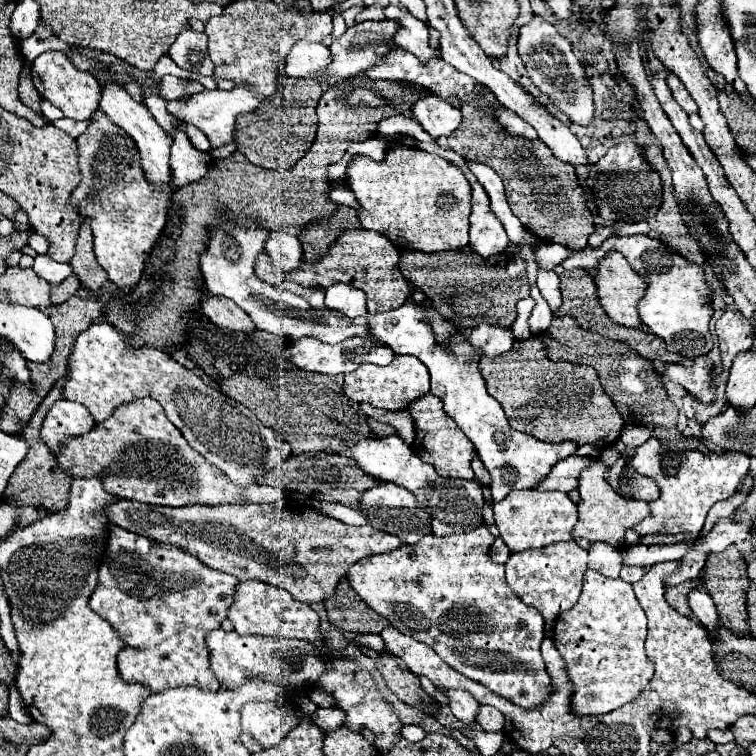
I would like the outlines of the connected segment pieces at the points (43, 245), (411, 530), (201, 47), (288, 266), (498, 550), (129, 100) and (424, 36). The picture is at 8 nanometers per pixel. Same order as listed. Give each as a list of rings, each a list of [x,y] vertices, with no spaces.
[[[31,233],[29,237],[29,245],[39,253],[39,255],[45,255],[49,251],[49,241],[37,233]]]
[[[381,483],[379,487],[367,489],[361,497],[361,511],[367,515],[371,527],[385,531],[385,533],[391,533],[391,535],[397,535],[407,545],[415,545],[421,541],[421,537],[433,533],[431,517],[427,515],[425,509],[417,507],[415,495],[395,483]]]
[[[193,29],[183,31],[169,49],[169,57],[181,69],[195,69],[199,75],[213,75],[213,61],[207,55],[207,35]]]
[[[271,233],[265,243],[265,253],[277,271],[293,273],[303,263],[303,249],[297,237],[289,233]]]
[[[495,539],[493,547],[491,547],[491,559],[495,563],[505,563],[509,559],[509,555],[511,555],[509,547],[505,543],[501,543],[501,539]]]
[[[107,83],[101,89],[101,101],[99,101],[99,109],[111,117],[113,123],[117,123],[121,129],[127,131],[127,135],[131,135],[139,147],[141,153],[141,165],[145,169],[145,175],[157,183],[157,185],[167,185],[171,187],[171,169],[169,169],[169,151],[171,151],[171,137],[157,125],[155,117],[149,113],[145,103],[135,101],[125,87],[117,85],[117,83]]]
[[[397,5],[385,7],[385,15],[391,19],[399,19],[401,23],[401,29],[395,35],[395,43],[399,47],[413,53],[421,63],[427,63],[429,59],[441,59],[441,49],[429,45],[429,31],[423,21],[415,19],[411,13]]]

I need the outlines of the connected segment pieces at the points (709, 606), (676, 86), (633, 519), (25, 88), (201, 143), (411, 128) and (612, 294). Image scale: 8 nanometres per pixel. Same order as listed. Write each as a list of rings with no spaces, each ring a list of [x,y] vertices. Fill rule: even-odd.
[[[695,589],[691,593],[691,597],[689,597],[689,607],[693,611],[693,617],[697,617],[709,631],[717,631],[721,621],[719,621],[719,615],[717,615],[713,599],[705,591]]]
[[[669,73],[669,75],[667,75],[667,83],[669,83],[669,89],[671,89],[675,101],[685,109],[685,113],[689,113],[689,115],[691,115],[691,113],[697,113],[697,103],[693,101],[691,93],[685,89],[685,85],[681,83],[681,79],[675,77],[673,73]]]
[[[593,459],[593,465],[583,471],[583,475],[579,477],[579,493],[581,493],[581,501],[579,501],[579,521],[575,525],[575,529],[571,531],[573,539],[587,539],[589,543],[609,543],[617,549],[625,547],[625,531],[633,529],[637,523],[641,523],[645,517],[651,515],[651,509],[645,501],[633,501],[633,499],[625,499],[621,495],[617,495],[613,491],[613,487],[607,483],[605,479],[605,471],[607,467],[603,465],[603,461]]]
[[[27,65],[23,67],[21,71],[21,83],[19,83],[19,97],[21,101],[33,109],[33,111],[39,111],[39,101],[41,101],[41,95],[39,91],[33,87],[33,81],[31,81],[31,73],[27,69]]]
[[[185,125],[185,135],[189,137],[189,141],[191,141],[191,145],[193,145],[195,149],[199,149],[199,151],[209,151],[209,149],[211,149],[211,145],[209,145],[207,139],[205,139],[205,135],[203,135],[197,127]]]
[[[401,115],[383,119],[383,121],[379,123],[379,133],[383,133],[383,135],[399,135],[399,133],[407,133],[407,135],[413,135],[415,139],[419,139],[419,141],[437,143],[433,137],[429,137],[429,135],[423,131],[423,127],[421,127],[417,121],[411,121],[411,119],[401,117]]]
[[[609,253],[601,265],[597,267],[595,271],[595,285],[597,285],[597,293],[599,293],[599,299],[603,303],[603,309],[607,311],[607,315],[619,323],[619,325],[625,325],[625,327],[631,327],[631,329],[641,329],[643,321],[639,317],[639,311],[637,311],[637,303],[641,301],[641,297],[645,295],[647,291],[647,281],[627,263],[627,259],[619,253]]]

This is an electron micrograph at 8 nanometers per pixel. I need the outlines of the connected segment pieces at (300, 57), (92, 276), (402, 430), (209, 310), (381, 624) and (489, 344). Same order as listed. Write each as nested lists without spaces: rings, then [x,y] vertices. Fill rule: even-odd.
[[[299,41],[285,59],[285,73],[289,77],[317,77],[329,71],[331,51],[325,43]]]
[[[87,221],[81,223],[75,255],[69,265],[73,267],[73,273],[79,277],[79,281],[91,291],[97,291],[107,281],[107,273],[99,267],[99,263],[95,259],[93,235],[91,235],[91,227]]]
[[[361,403],[361,409],[363,409],[363,413],[367,417],[373,417],[377,421],[383,421],[383,423],[395,427],[399,431],[399,437],[405,443],[413,443],[413,439],[415,439],[415,423],[413,423],[411,413],[407,409],[401,409],[401,411],[383,411],[383,409],[371,407],[369,403]]]
[[[201,289],[201,309],[203,309],[203,315],[207,315],[207,319],[215,323],[221,331],[229,331],[229,333],[255,333],[257,331],[251,317],[245,311],[241,311],[235,303],[223,297],[207,299],[203,289]]]
[[[347,579],[339,583],[337,595],[325,601],[325,609],[329,621],[341,631],[381,635],[381,631],[389,625],[383,617],[371,611],[367,603],[363,603],[363,599],[351,589]]]
[[[487,323],[473,327],[469,339],[471,339],[471,345],[477,349],[483,349],[483,355],[487,357],[507,353],[515,343],[511,329],[499,327],[499,325],[487,325]]]

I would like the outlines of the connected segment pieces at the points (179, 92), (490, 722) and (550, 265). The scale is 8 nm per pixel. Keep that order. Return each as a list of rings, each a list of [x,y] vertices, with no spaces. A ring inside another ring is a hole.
[[[165,75],[163,81],[161,81],[161,97],[165,97],[167,101],[181,99],[181,97],[191,97],[191,95],[201,93],[201,91],[203,91],[201,83],[183,81],[183,79],[173,77],[173,75]]]
[[[481,705],[481,711],[477,715],[477,723],[481,725],[483,731],[489,731],[489,733],[497,733],[497,731],[503,731],[503,723],[505,723],[505,717],[501,711],[497,711],[495,707],[487,707],[487,705]]]
[[[541,243],[535,249],[535,255],[539,259],[539,267],[543,271],[553,271],[557,265],[561,265],[567,257],[571,257],[575,251],[563,245],[555,245],[555,243]]]

